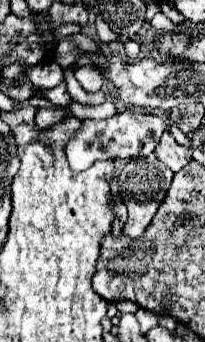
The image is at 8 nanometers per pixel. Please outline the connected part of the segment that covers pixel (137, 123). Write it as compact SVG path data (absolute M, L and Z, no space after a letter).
M122 110L108 120L82 120L82 126L72 134L64 152L70 168L74 172L82 172L100 160L130 160L138 156L148 156L148 152L154 152L164 130L166 120L160 116Z

